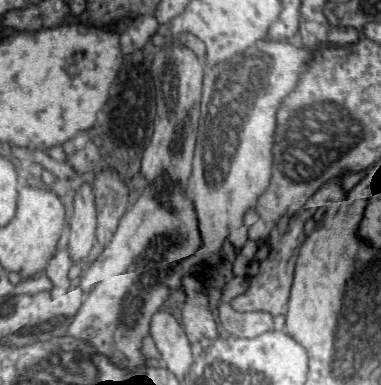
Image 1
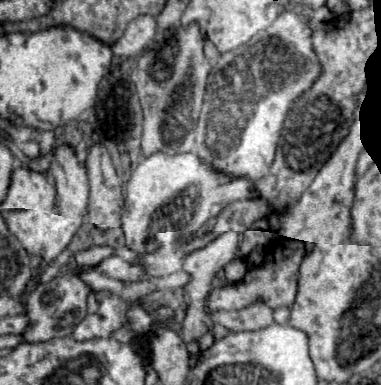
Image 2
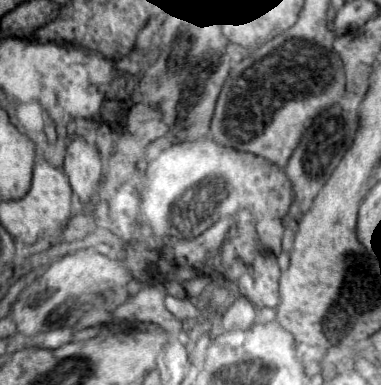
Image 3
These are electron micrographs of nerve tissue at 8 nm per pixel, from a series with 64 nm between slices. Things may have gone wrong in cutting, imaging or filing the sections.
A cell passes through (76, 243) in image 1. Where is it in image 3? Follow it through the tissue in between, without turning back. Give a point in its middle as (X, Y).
(83, 163)

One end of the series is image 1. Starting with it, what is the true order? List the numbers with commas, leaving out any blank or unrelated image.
1, 2, 3

